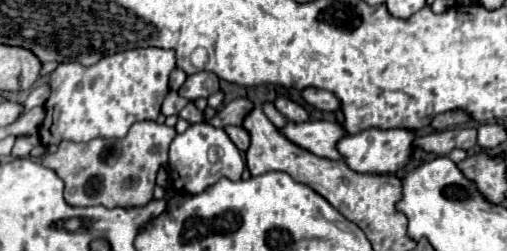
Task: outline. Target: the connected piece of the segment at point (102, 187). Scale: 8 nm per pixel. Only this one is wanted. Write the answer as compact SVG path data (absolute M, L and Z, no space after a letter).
M139 121L133 125L125 139L103 139L97 137L87 143L75 141L61 141L57 153L43 155L43 165L53 169L65 181L65 201L73 207L91 207L91 205L105 205L105 207L125 207L125 205L145 205L153 197L155 175L163 163L167 163L169 145L175 137L175 129L167 125L159 125L155 121Z

